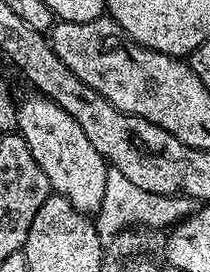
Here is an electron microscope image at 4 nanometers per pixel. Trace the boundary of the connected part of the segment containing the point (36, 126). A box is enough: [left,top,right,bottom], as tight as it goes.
[16,94,110,213]

